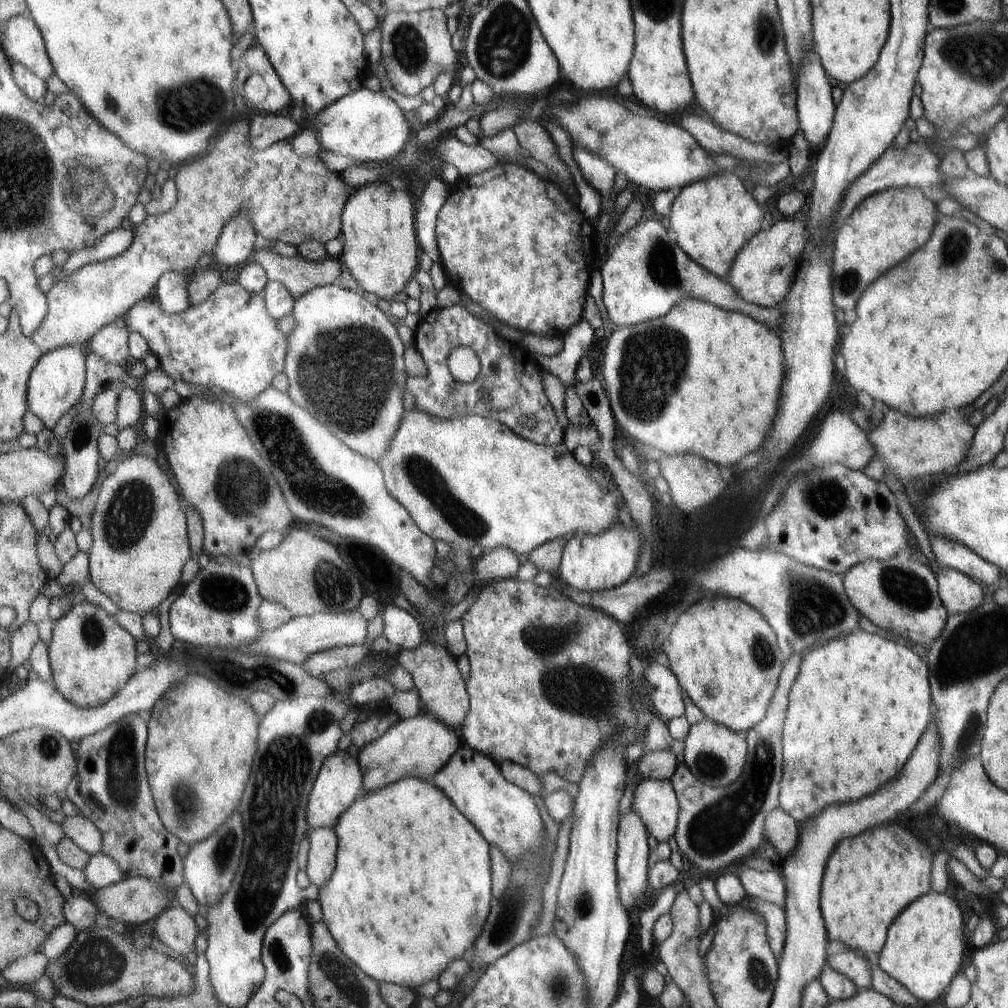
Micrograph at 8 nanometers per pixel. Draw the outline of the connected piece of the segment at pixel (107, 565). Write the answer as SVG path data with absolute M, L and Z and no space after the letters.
M124 455L116 464L112 465L109 477L104 481L101 488L100 495L96 504L96 511L93 515L93 527L91 531L93 533L93 540L95 543L91 548L89 556L91 557L91 574L92 582L98 586L98 589L104 592L110 599L113 599L116 604L120 606L122 611L134 612L135 614L147 615L154 610L159 610L160 606L172 596L175 589L183 582L182 572L188 564L188 560L194 556L192 552L192 542L189 534L189 520L186 516L186 512L182 510L182 494L174 488L170 476L162 470L162 466L158 463L158 460L152 460L150 456L138 456L138 455Z

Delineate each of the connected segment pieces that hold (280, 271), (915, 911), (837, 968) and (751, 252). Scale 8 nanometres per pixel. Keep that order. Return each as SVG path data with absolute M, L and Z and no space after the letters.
M260 238L253 254L254 259L266 270L270 280L282 282L295 300L300 300L320 286L339 283L344 263L342 259L330 257L318 263L307 260L303 255L286 258L271 250L268 245L263 245L263 242Z
M930 892L914 900L888 928L879 966L918 1000L934 1002L965 966L964 948L969 943L964 916L956 900Z
M848 950L842 954L828 956L827 967L844 978L850 980L858 989L867 990L872 987L872 974L870 966L864 956L858 952Z
M805 212L793 220L776 222L770 229L758 232L743 247L737 259L734 260L732 270L725 278L737 292L742 300L751 304L760 305L762 308L778 307L790 292L793 284L793 275L797 272L798 262L802 256L802 248L806 246Z

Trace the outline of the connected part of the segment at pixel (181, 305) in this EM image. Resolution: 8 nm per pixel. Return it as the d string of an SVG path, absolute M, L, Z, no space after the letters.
M166 272L158 284L155 298L171 315L189 310L192 307L190 302L192 298L190 298L190 281L186 274Z

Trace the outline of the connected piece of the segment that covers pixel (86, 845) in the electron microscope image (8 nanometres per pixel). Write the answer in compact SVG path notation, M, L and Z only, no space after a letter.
M80 814L68 817L62 826L64 826L64 832L68 834L68 837L79 846L82 846L90 855L104 853L106 834L86 816Z

